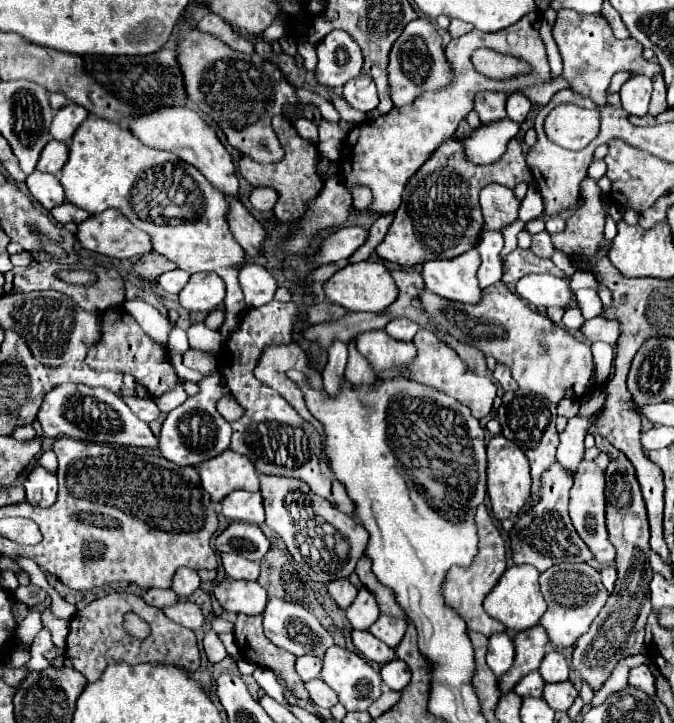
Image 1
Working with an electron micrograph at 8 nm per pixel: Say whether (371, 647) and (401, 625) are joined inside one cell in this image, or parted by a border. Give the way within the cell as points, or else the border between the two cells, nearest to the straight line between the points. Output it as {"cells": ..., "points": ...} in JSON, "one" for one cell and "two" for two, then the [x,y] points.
{"cells":"two","points":[[369,631],[375,638],[378,638],[395,651]]}

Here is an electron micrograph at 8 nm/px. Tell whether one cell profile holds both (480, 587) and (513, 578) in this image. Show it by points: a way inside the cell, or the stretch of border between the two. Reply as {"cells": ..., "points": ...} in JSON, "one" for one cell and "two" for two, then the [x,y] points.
{"cells":"two","points":[[507,568],[499,582],[497,582],[495,589],[484,601],[484,609],[487,611],[487,614],[491,618],[502,622],[507,627],[507,632]]}

